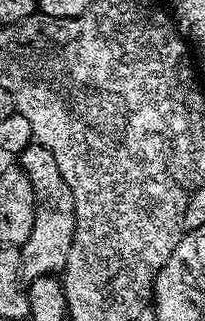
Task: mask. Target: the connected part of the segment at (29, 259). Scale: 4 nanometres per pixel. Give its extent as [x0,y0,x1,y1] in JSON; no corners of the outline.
[16,144,76,280]

